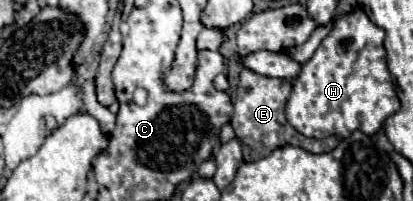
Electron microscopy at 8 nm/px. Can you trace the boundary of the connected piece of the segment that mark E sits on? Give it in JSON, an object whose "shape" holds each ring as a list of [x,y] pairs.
{"shape":[[[242,68],[238,90],[236,90],[236,100],[234,100],[234,114],[232,114],[230,122],[236,132],[236,138],[244,146],[248,146],[248,148],[242,148],[246,162],[266,158],[272,150],[276,150],[280,146],[300,146],[300,148],[314,152],[314,154],[330,152],[338,146],[336,136],[330,136],[326,140],[312,140],[288,124],[286,114],[284,114],[284,106],[286,106],[290,92],[292,92],[292,80],[268,78],[268,76],[262,76],[250,68]]]}

